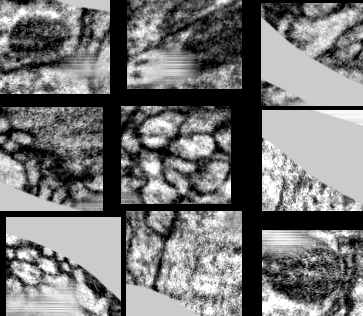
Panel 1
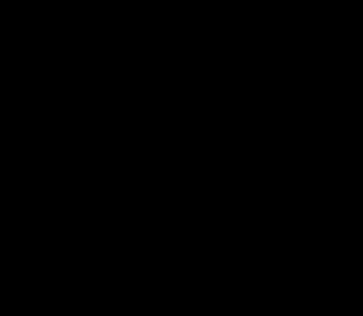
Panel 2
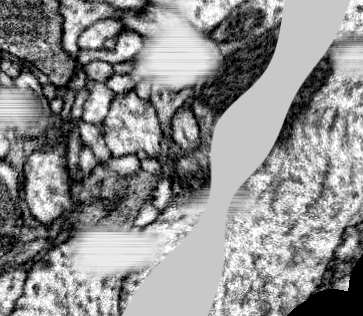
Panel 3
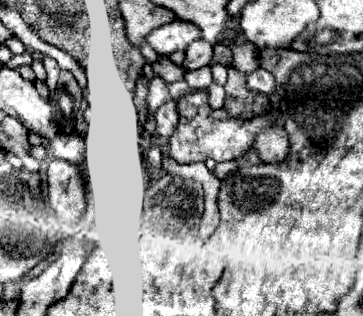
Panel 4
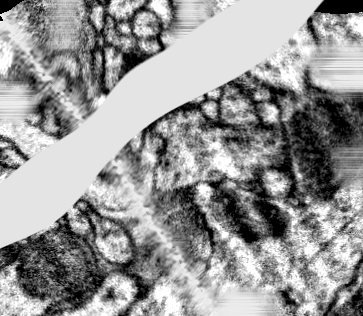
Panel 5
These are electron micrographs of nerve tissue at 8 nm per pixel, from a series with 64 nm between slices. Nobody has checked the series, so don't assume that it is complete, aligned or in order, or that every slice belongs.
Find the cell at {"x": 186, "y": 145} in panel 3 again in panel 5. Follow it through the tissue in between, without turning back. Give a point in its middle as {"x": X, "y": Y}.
{"x": 277, "y": 183}

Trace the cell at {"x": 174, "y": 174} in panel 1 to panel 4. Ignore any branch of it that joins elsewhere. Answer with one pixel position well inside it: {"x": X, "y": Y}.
{"x": 167, "y": 70}

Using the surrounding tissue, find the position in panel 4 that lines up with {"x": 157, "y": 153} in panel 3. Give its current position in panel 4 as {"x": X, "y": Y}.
{"x": 224, "y": 162}

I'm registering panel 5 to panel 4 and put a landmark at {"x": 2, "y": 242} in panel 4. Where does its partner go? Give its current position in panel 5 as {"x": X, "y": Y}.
{"x": 27, "y": 282}

